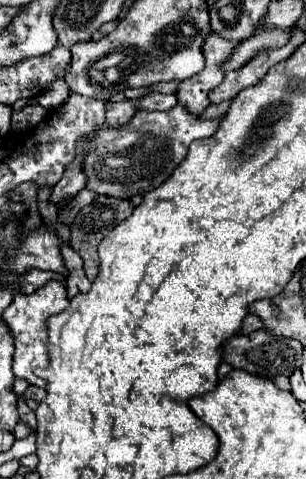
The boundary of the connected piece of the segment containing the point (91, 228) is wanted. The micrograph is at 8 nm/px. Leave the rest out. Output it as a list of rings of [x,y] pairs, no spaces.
[[[100,195],[90,205],[82,207],[70,227],[70,247],[84,259],[84,271],[90,281],[98,273],[98,243],[120,221],[130,217],[134,205],[128,199]]]

